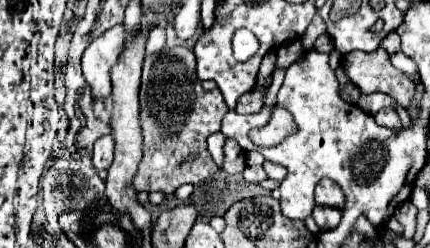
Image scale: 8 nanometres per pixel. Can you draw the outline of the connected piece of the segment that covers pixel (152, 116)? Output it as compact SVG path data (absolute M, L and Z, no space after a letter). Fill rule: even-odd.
M144 59L140 87L140 125L144 137L144 157L132 179L136 191L162 191L172 195L182 183L200 183L218 171L206 149L208 135L216 133L226 114L220 89L204 91L190 59Z

